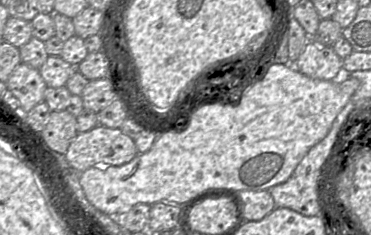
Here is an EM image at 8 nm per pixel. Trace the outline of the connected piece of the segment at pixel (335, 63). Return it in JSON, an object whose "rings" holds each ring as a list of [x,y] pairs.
{"rings":[[[311,39],[295,63],[290,65],[312,79],[332,80],[345,75],[342,74],[343,59],[336,54],[333,47],[316,44]]]}

